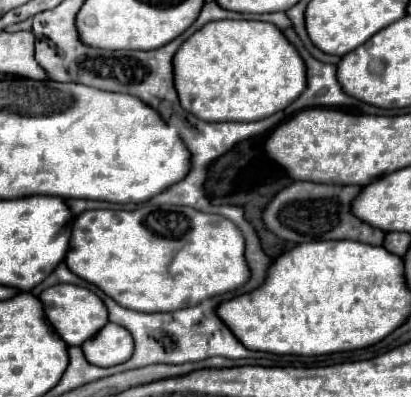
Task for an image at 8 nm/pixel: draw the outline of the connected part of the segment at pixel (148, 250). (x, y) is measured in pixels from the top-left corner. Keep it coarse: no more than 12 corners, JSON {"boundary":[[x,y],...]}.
{"boundary":[[187,206],[85,210],[65,264],[171,312],[249,280],[241,230]]}

